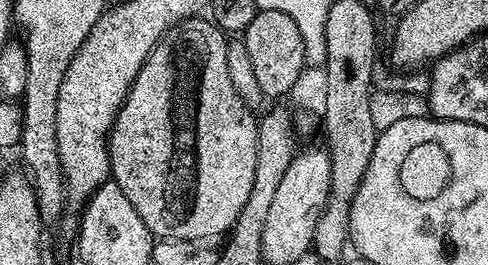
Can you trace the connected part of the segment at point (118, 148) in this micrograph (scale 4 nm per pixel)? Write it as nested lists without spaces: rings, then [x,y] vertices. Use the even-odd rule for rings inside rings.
[[[203,20],[176,25],[152,47],[111,128],[111,177],[125,191],[125,199],[133,203],[133,211],[141,215],[145,227],[159,239],[224,236],[235,225],[237,215],[241,215],[249,191],[253,191],[257,117],[251,114],[254,112],[243,102],[237,87],[233,87],[233,79],[229,79],[228,38],[218,25]]]

